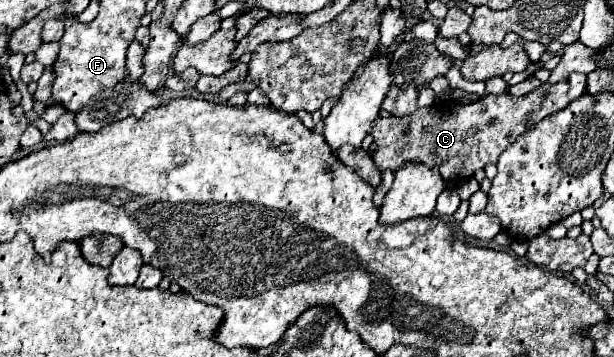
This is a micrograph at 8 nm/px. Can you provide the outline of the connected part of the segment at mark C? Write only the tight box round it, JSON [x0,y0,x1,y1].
[370,78,570,184]

